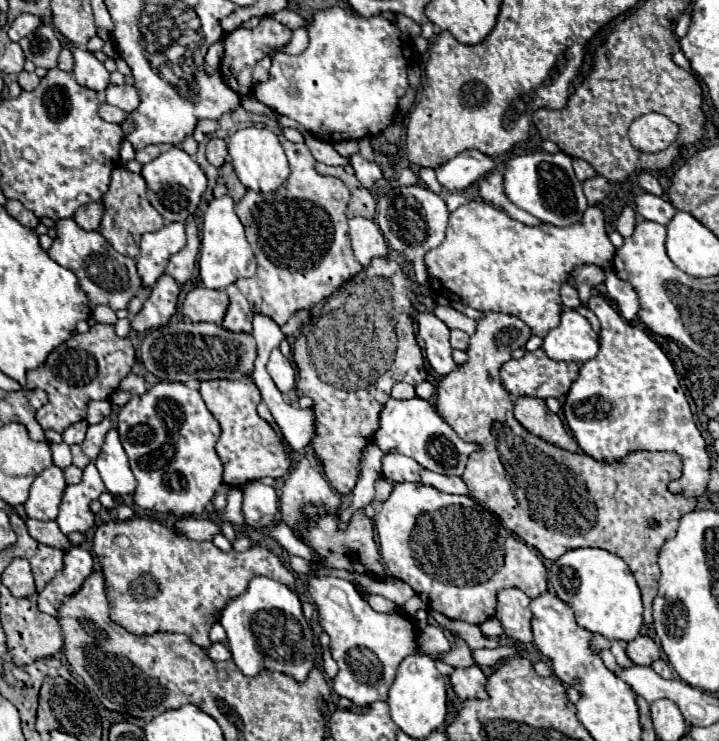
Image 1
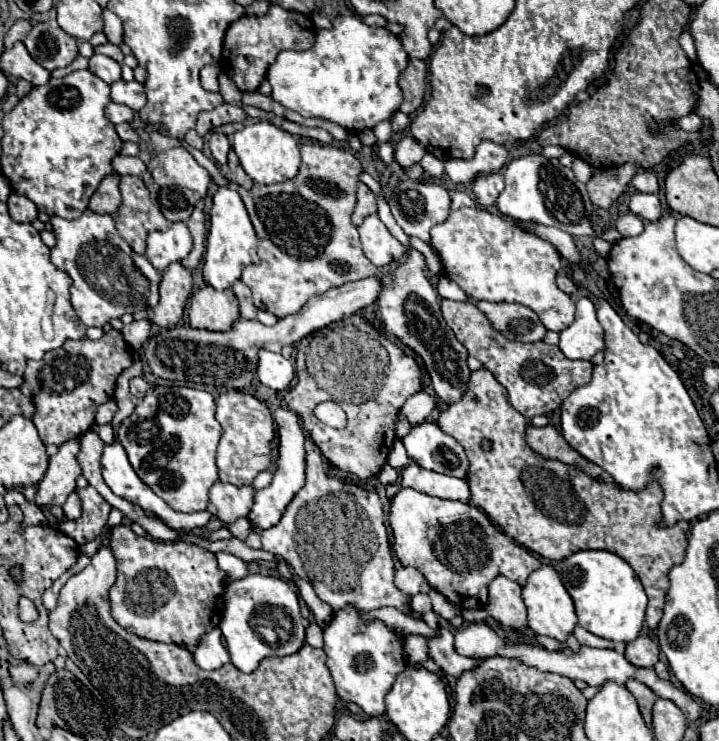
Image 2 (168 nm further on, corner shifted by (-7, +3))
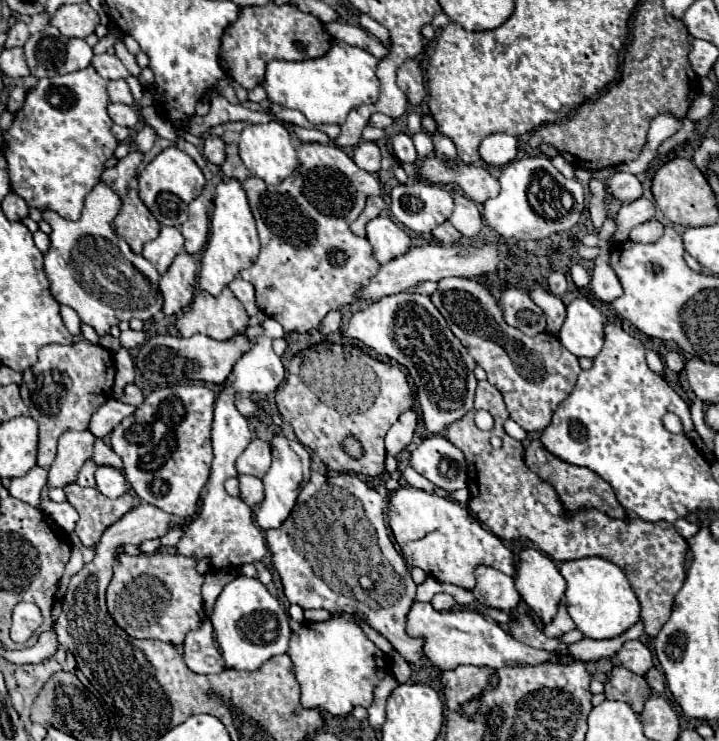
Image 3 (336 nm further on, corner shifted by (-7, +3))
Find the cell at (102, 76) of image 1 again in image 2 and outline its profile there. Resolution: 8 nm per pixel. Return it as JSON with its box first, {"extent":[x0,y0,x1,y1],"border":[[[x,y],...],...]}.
{"extent":[89,53,121,85],"border":[[[95,53],[89,59],[89,71],[95,73],[97,77],[101,77],[107,85],[111,85],[111,83],[121,79],[121,65],[115,59],[105,57],[105,55],[97,55]]]}

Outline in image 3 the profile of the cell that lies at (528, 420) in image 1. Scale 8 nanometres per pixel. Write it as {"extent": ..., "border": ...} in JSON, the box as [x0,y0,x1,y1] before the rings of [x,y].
{"extent":[525,439,627,517],"border":[[[533,439],[527,449],[525,449],[525,463],[531,471],[535,471],[541,479],[549,481],[551,485],[555,485],[559,499],[563,501],[563,505],[569,511],[581,509],[581,507],[597,507],[599,511],[607,513],[609,517],[625,517],[627,511],[619,505],[615,491],[611,489],[611,485],[607,485],[607,481],[603,481],[595,471],[587,469],[587,467],[579,467],[579,465],[571,465],[559,457],[555,457],[553,453],[547,453],[547,449],[543,449],[543,443],[539,439]]]}

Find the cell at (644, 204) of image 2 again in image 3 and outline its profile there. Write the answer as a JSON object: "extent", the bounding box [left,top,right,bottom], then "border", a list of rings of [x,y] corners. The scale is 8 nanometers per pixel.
{"extent":[617,197,655,239],"border":[[[639,197],[631,203],[625,203],[621,205],[621,209],[617,211],[617,225],[619,225],[619,239],[627,239],[629,231],[639,225],[639,223],[645,223],[649,219],[655,217],[655,203],[651,199],[645,199],[645,197]]]}

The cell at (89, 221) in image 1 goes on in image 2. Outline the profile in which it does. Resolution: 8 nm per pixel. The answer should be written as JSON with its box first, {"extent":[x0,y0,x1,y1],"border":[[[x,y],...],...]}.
{"extent":[89,173,121,215],"border":[[[111,173],[105,175],[97,187],[97,191],[93,193],[89,207],[95,209],[97,213],[111,213],[115,215],[117,209],[121,205],[121,191],[119,191],[119,175]]]}

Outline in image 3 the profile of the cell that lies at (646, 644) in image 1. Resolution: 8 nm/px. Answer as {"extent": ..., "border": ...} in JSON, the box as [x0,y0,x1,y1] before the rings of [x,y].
{"extent":[617,641,653,675],"border":[[[627,641],[617,653],[617,659],[625,669],[637,675],[645,675],[653,667],[653,655],[641,641]]]}

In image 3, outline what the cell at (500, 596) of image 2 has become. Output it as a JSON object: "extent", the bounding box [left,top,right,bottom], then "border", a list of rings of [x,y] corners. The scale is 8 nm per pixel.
{"extent":[473,565,521,611],"border":[[[485,565],[477,567],[475,575],[477,575],[477,585],[473,589],[473,595],[479,603],[503,611],[513,611],[519,605],[521,597],[515,589],[513,577]]]}

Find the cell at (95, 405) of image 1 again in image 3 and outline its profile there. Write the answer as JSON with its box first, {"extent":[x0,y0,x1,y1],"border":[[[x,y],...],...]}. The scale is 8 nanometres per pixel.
{"extent":[89,397,135,437],"border":[[[111,397],[93,413],[91,423],[89,423],[89,431],[95,437],[105,437],[115,429],[115,425],[119,425],[127,415],[133,415],[133,413],[135,413],[133,405],[121,403]]]}

